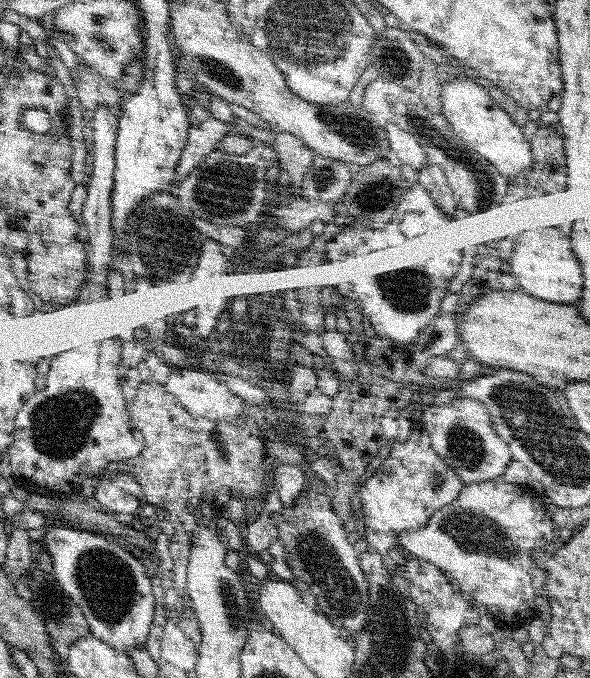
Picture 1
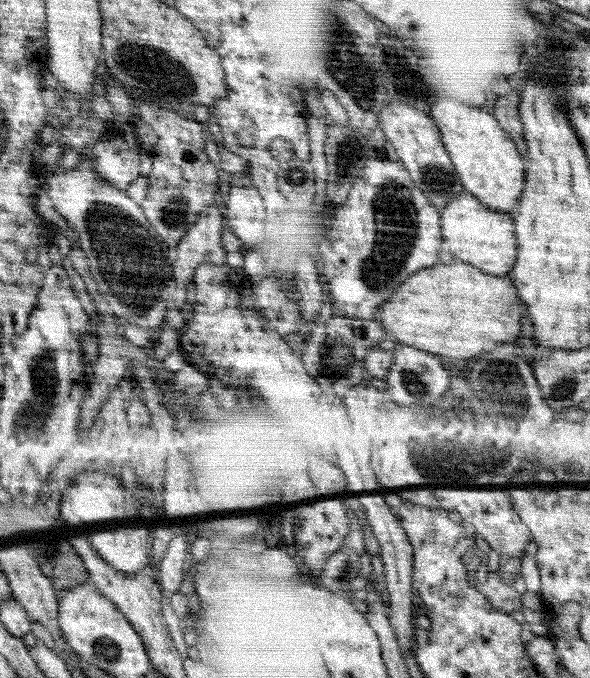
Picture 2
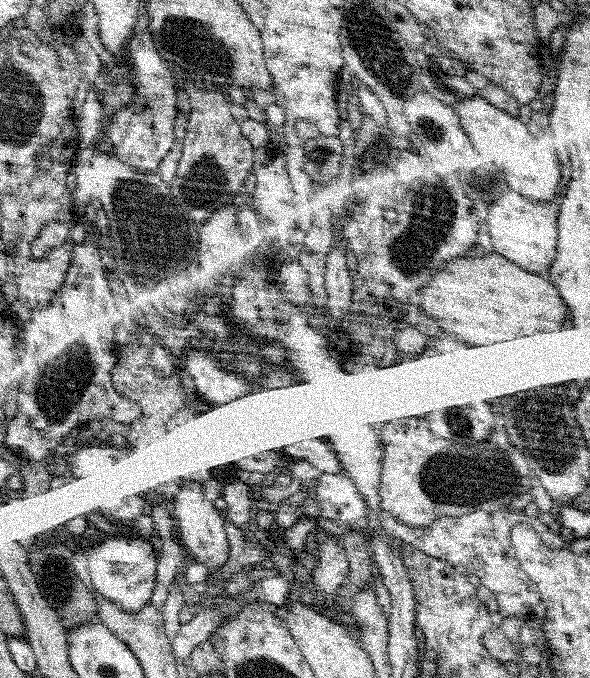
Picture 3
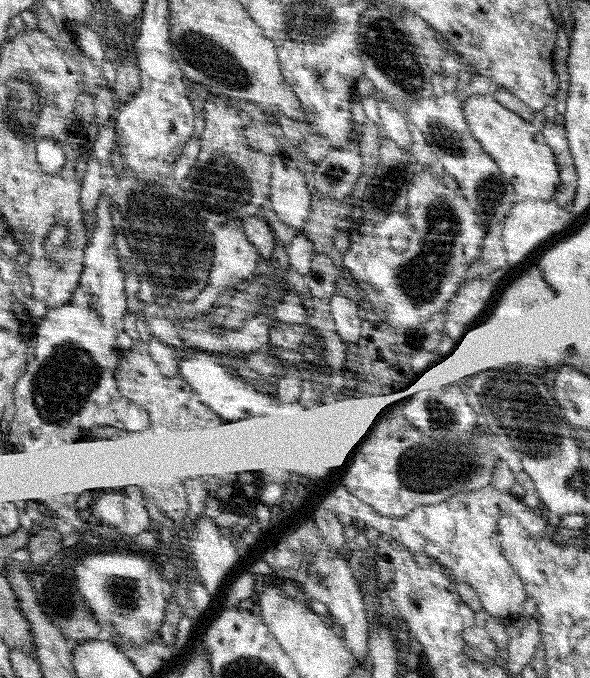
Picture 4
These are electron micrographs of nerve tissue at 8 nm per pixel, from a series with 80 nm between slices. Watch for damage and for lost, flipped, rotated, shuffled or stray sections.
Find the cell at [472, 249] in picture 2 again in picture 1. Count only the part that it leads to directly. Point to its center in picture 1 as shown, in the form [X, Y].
[543, 259]

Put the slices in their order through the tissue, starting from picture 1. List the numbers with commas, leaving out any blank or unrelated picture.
1, 4, 3, 2

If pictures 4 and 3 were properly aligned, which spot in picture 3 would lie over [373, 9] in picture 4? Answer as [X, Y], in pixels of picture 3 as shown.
[360, 4]

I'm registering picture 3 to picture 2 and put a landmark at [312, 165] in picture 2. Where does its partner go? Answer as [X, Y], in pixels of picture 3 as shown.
[341, 148]

